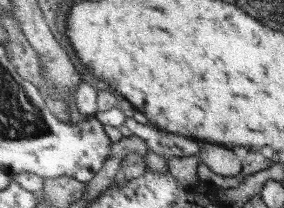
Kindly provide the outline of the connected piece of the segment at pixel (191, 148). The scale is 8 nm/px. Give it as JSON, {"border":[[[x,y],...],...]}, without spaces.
{"border":[[[130,117],[125,124],[136,136],[144,139],[149,148],[161,157],[190,157],[197,156],[201,151],[197,139],[188,138],[184,135],[169,133],[160,127],[138,123]]]}

